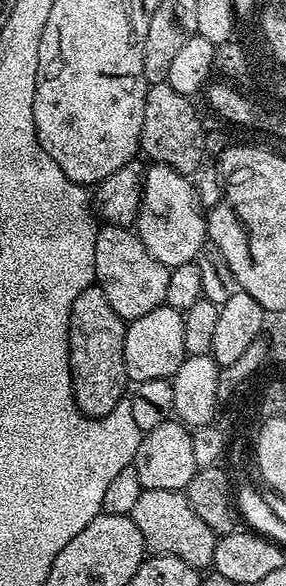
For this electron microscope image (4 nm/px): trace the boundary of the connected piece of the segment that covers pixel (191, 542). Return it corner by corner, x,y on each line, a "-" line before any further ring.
162,488
144,489
138,496
138,501
134,503
130,516
134,520
138,532
142,532
145,547
153,555
174,556
197,568
211,567
218,536
213,530
206,528
206,524
202,524
202,520
198,520
198,512
194,512
194,508
190,508
187,493

